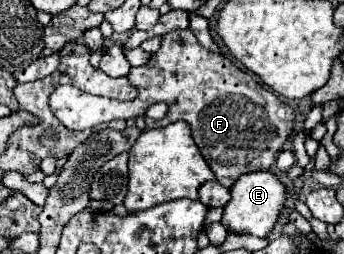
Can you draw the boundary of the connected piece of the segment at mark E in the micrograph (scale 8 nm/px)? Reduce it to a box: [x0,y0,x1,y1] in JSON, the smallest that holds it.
[220,172,286,238]

